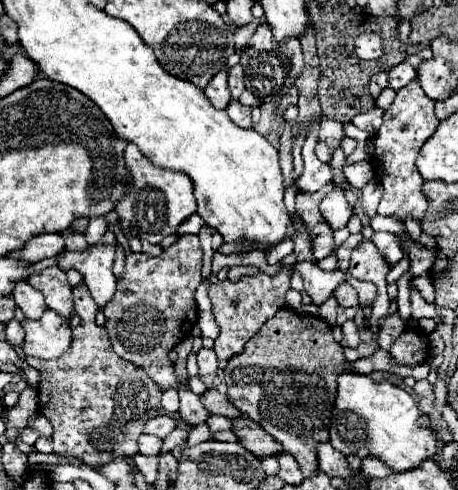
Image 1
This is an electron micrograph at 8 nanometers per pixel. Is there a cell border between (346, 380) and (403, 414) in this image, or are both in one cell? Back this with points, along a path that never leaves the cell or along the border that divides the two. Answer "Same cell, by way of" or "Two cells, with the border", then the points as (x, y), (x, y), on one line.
Same cell, by way of (372, 409)

